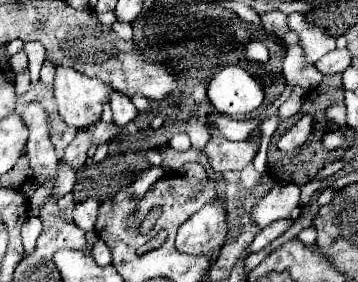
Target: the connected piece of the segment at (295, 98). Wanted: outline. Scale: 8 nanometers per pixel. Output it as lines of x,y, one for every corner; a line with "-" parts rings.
294,88
292,90
292,94
290,94
290,98
278,108
278,122
284,122
286,118
290,118
290,116
294,116
298,110
300,110
300,106
302,106
302,98
306,96
306,90
302,90
302,88

